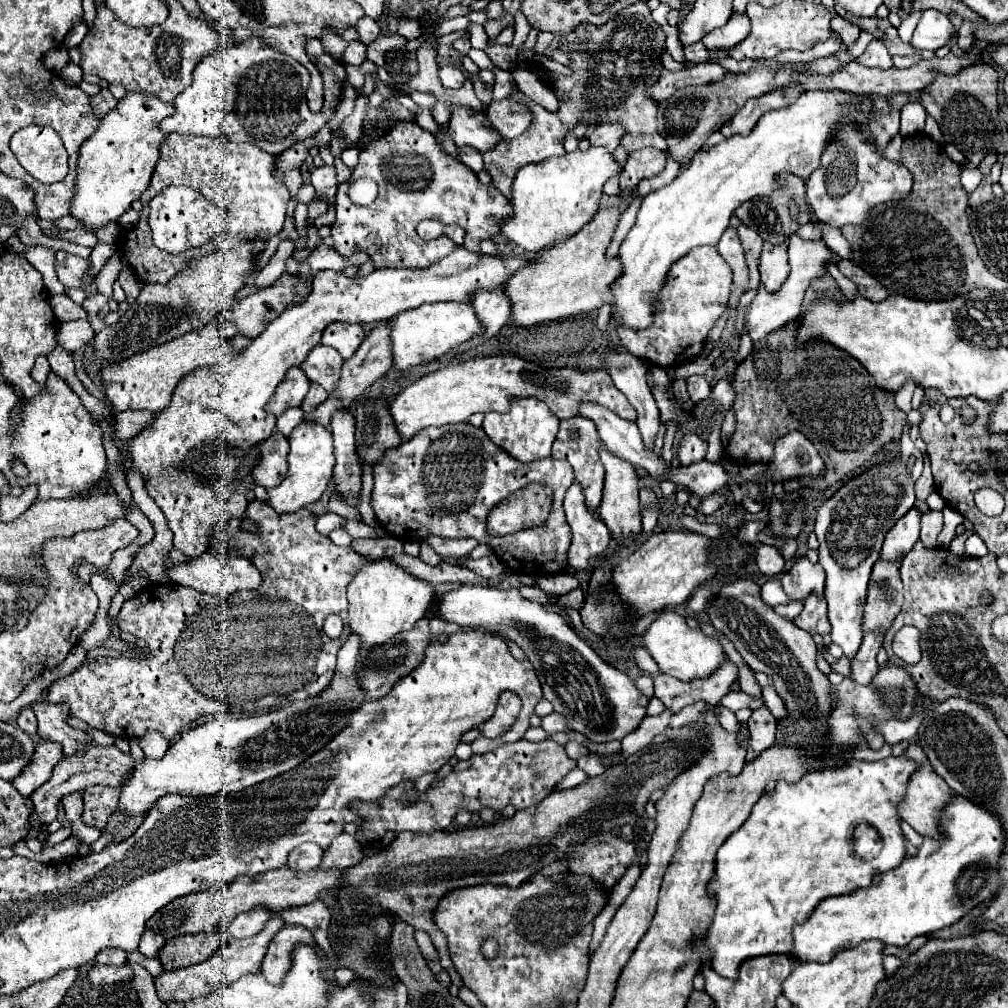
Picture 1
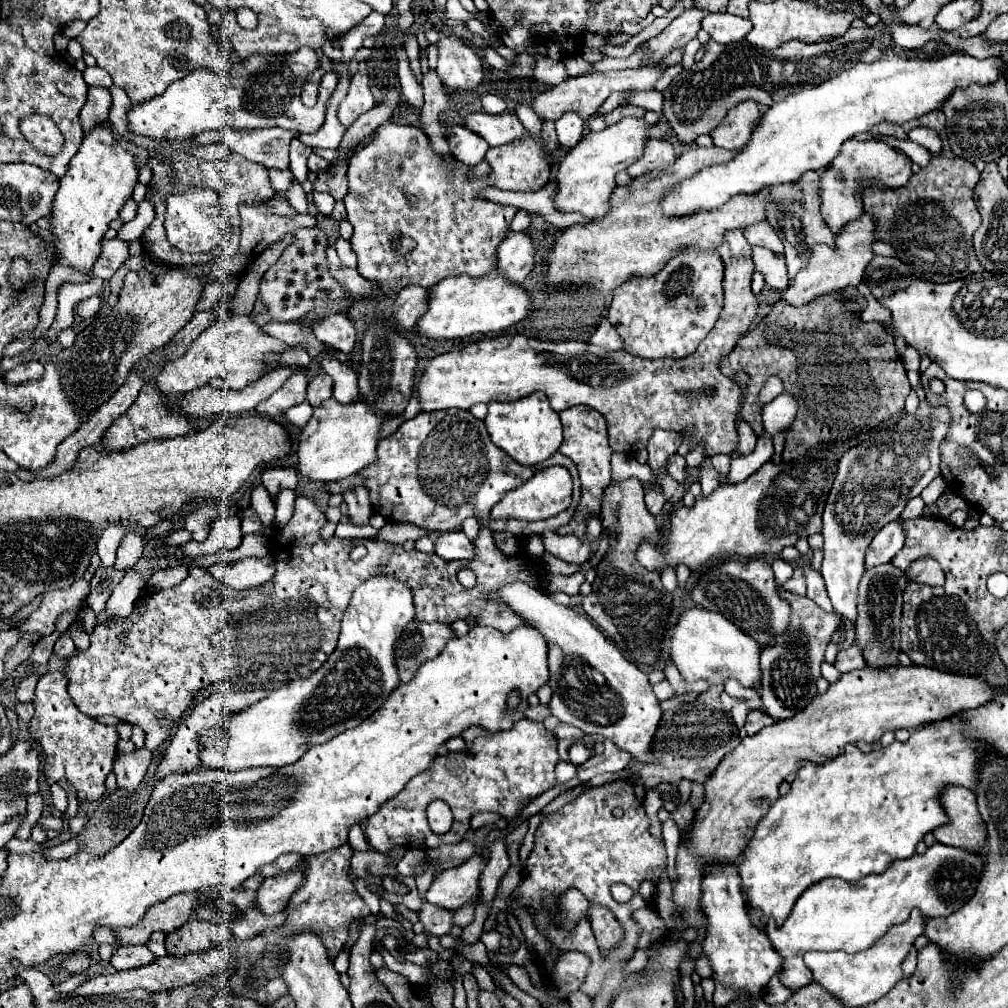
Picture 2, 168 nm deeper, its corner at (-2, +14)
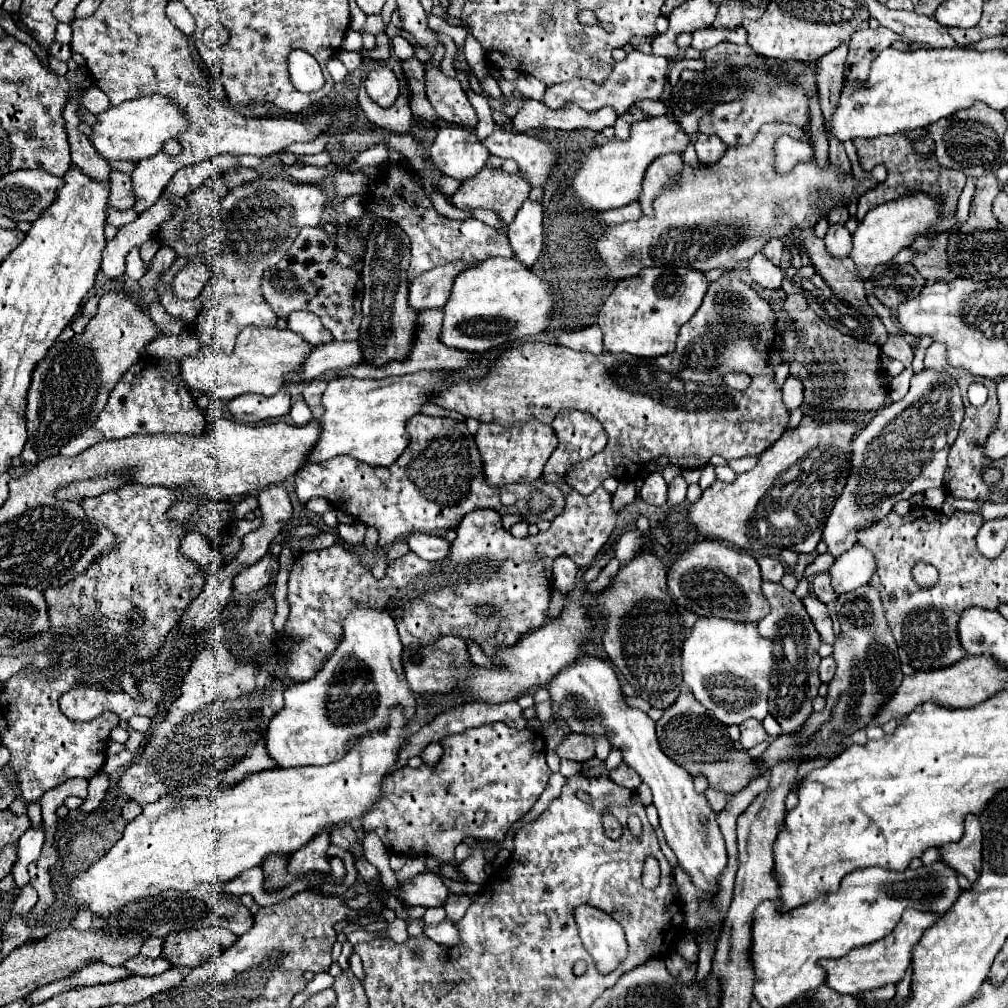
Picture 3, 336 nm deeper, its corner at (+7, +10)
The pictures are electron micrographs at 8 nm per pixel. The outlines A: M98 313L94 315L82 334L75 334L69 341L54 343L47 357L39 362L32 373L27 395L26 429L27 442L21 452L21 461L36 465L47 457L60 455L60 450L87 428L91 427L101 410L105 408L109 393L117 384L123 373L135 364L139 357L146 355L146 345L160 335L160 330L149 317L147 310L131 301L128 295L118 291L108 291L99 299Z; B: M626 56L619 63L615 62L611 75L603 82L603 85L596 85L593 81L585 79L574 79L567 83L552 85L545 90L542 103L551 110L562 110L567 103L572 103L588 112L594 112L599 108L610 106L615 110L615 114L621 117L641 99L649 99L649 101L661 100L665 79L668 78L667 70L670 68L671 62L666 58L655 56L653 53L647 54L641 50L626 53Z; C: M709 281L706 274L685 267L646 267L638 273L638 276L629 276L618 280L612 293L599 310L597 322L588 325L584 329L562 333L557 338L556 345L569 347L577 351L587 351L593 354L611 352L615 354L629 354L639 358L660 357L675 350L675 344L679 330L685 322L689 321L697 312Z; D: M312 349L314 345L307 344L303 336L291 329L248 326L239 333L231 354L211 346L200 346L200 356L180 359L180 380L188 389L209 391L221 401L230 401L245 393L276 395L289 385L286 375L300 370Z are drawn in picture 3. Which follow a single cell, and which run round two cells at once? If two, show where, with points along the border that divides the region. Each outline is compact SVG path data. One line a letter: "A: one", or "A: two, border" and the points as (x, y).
A: one
B: one
C: two, border (596, 322), (602, 334), (603, 348), (605, 350)
D: one

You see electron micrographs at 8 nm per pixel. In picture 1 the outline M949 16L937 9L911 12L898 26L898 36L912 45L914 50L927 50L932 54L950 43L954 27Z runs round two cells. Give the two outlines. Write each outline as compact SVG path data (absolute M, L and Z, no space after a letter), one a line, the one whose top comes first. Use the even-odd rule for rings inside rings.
M925 9L909 41L914 50L927 50L932 54L950 43L954 37L954 27L949 16L937 9Z
M923 10L911 12L909 14L909 17L907 19L902 20L901 24L898 26L898 28L896 28L899 34L898 36L908 42L911 41L911 38L913 37L914 31L922 15Z

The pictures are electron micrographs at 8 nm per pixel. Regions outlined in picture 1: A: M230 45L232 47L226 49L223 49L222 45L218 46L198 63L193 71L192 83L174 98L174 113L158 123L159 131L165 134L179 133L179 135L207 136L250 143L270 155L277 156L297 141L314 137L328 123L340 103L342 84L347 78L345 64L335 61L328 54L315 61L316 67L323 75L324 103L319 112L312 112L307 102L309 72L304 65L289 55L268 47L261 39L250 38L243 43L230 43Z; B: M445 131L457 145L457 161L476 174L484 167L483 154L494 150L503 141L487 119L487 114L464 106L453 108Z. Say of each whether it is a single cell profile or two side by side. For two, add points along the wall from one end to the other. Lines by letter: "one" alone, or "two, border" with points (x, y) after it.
A: one
B: two, border (457, 146), (468, 145), (477, 149), (482, 154)

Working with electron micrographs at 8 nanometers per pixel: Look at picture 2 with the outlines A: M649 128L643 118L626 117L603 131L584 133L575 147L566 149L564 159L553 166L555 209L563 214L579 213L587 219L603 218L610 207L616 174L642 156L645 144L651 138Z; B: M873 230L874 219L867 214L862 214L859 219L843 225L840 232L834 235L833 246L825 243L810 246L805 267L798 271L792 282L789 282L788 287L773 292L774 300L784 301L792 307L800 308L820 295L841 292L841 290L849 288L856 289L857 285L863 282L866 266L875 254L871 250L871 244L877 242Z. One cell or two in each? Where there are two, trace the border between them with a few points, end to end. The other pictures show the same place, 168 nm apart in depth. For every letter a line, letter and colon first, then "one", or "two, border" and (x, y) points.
A: one
B: one

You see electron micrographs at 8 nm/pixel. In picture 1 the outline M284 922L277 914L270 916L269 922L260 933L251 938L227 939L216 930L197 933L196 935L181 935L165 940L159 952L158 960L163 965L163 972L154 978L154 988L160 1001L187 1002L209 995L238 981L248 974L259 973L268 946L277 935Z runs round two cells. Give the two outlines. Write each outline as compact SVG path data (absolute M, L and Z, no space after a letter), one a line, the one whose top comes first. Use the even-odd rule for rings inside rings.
M273 914L270 916L270 920L266 923L264 929L254 935L254 937L245 939L230 938L224 946L215 951L206 961L202 961L202 963L172 971L163 970L161 975L154 978L156 995L163 1002L178 1001L185 1003L204 997L204 995L209 995L208 993L212 993L212 991L216 992L221 987L238 981L244 975L261 972L260 965L263 963L268 946L284 925L282 919L277 914Z
M216 930L196 935L181 935L165 940L157 958L163 965L163 970L183 969L206 961L224 946L226 941L225 936Z

